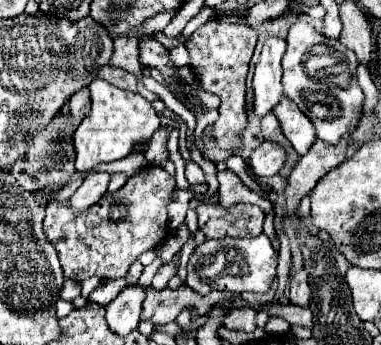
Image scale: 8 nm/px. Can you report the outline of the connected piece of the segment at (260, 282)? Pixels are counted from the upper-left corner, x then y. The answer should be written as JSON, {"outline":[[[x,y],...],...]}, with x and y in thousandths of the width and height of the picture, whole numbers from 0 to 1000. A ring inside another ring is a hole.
{"outline":[[[685,678],[685,684],[675,684],[675,690],[543,696],[543,701],[533,701],[528,713],[512,719],[512,730],[507,730],[507,742],[501,742],[501,759],[491,765],[496,800],[491,800],[486,823],[501,829],[517,852],[549,852],[554,841],[622,846],[622,852],[633,852],[633,846],[680,846],[680,852],[690,852],[690,846],[706,841],[706,829],[711,829],[711,817],[717,817],[717,806],[722,806],[722,777],[727,777],[727,730],[717,725],[711,696],[706,696],[696,678]],[[601,719],[617,719],[617,725],[622,725],[627,754],[633,754],[633,788],[617,794],[617,800],[612,800],[612,794],[575,794],[575,800],[559,806],[559,812],[528,812],[528,800],[522,800],[522,765],[528,765],[528,754],[564,742],[564,736],[580,730],[580,725],[596,730]],[[501,777],[507,777],[507,794],[501,794]],[[575,806],[591,806],[591,812],[575,812]]]}

